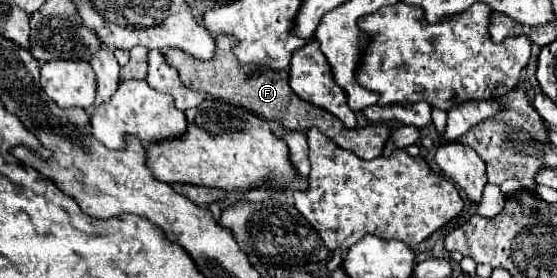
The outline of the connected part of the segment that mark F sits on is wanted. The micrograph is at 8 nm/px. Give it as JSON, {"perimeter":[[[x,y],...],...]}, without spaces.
{"perimeter":[[[216,38],[216,56],[212,60],[196,60],[184,54],[182,50],[164,50],[166,62],[178,70],[180,80],[190,90],[202,90],[218,100],[236,104],[240,108],[246,108],[250,112],[256,112],[264,120],[278,122],[288,130],[302,130],[306,132],[310,126],[316,126],[324,136],[328,136],[336,146],[354,152],[362,160],[372,160],[382,154],[382,146],[390,134],[390,128],[386,124],[368,124],[366,128],[354,128],[346,130],[334,114],[308,104],[300,100],[292,88],[288,86],[288,72],[286,70],[272,70],[264,68],[264,72],[250,72],[252,66],[244,66],[238,62],[238,58],[232,54],[234,38]]]}

